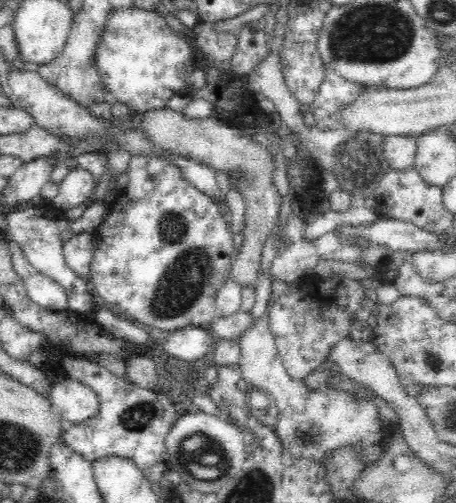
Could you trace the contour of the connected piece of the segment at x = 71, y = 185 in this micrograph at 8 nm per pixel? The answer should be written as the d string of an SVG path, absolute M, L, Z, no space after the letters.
M79 166L71 168L59 184L59 192L51 202L56 208L67 211L73 206L89 203L89 196L93 194L96 186L95 178L88 170Z

